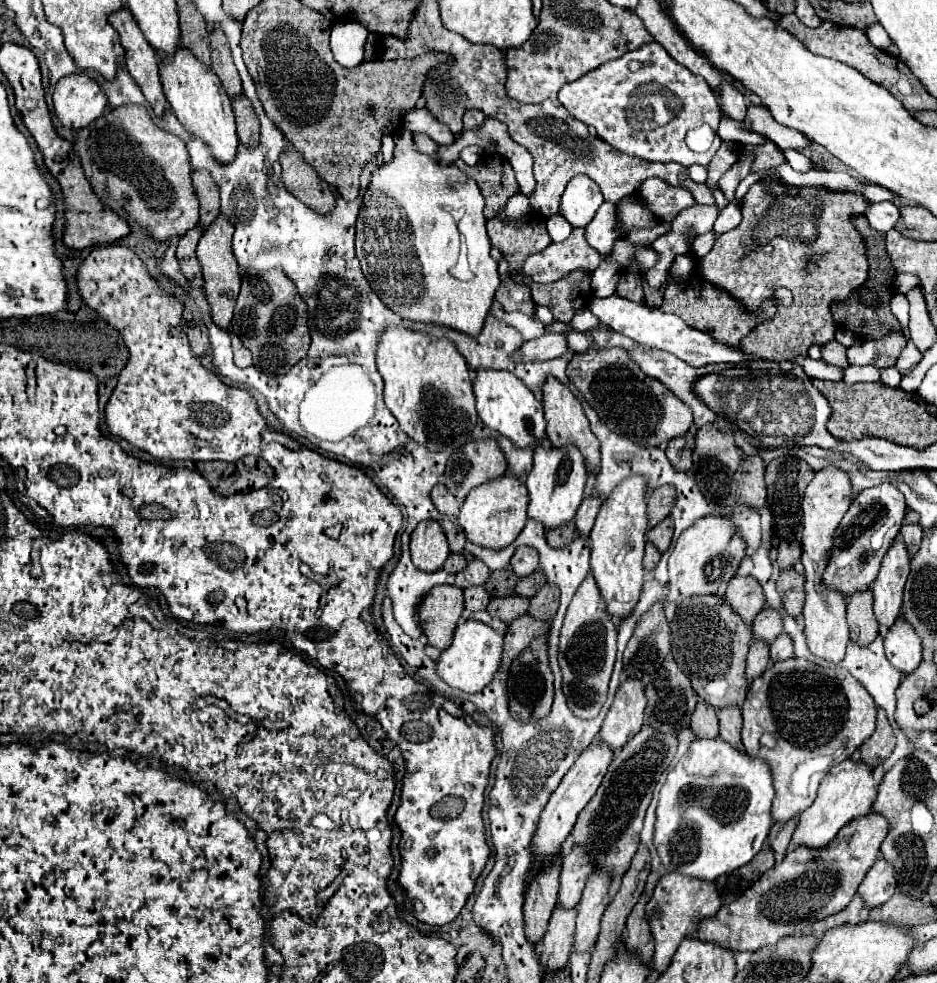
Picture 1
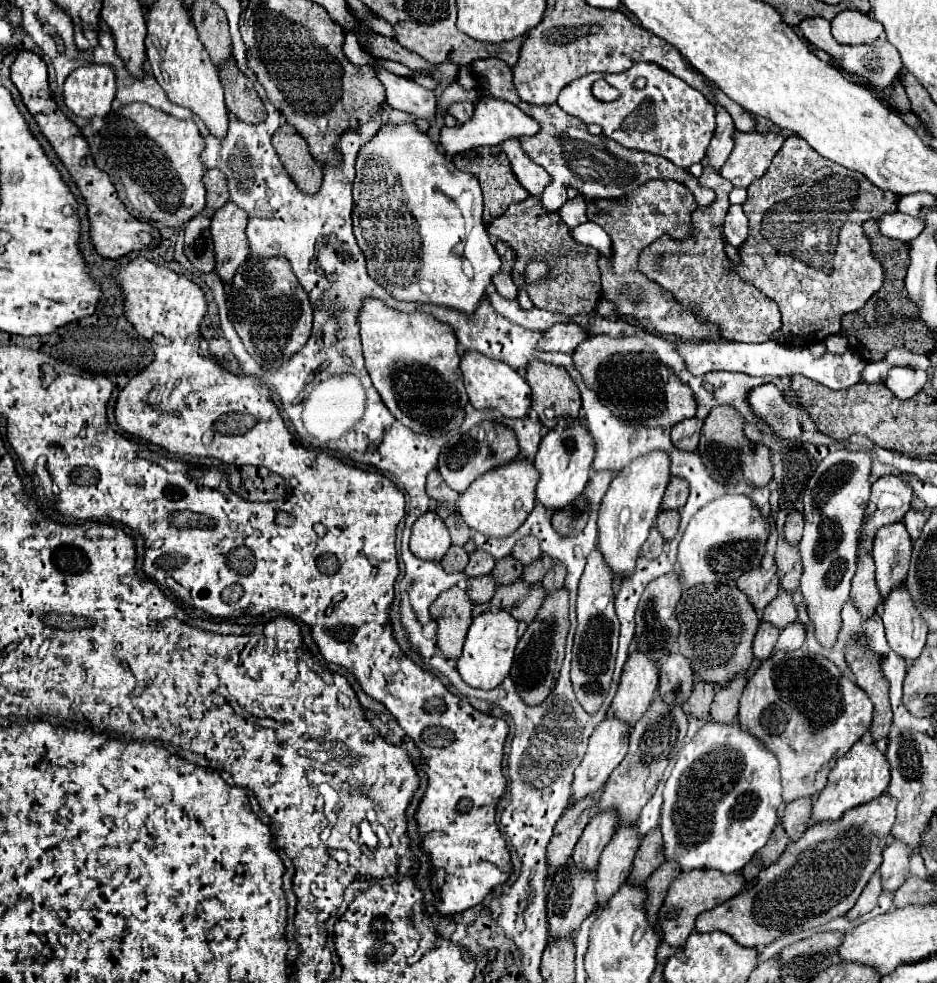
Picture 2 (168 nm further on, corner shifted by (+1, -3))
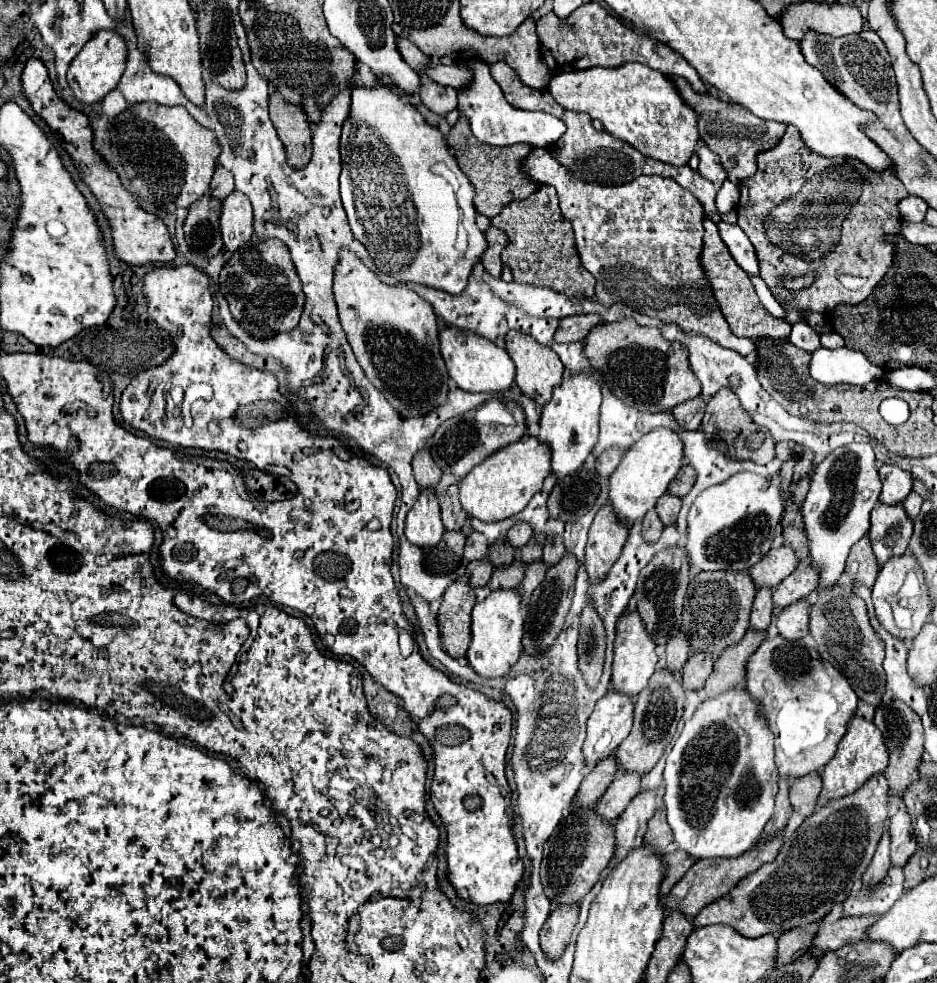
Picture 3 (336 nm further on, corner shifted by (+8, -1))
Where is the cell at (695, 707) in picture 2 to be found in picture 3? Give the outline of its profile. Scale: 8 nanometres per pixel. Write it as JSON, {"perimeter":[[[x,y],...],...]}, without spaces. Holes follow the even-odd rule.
{"perimeter":[[[693,653],[681,671],[683,673],[683,689],[691,689],[691,691],[703,689],[711,671],[713,671],[713,657],[703,655],[703,653]]]}

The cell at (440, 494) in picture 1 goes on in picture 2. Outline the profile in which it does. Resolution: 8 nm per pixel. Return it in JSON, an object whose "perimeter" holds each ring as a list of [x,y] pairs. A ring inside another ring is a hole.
{"perimeter":[[[434,469],[434,471],[428,473],[426,493],[428,493],[432,499],[436,499],[436,501],[454,501],[454,499],[458,497],[458,493],[456,493],[454,489],[450,489],[450,487],[442,481],[438,469]]]}

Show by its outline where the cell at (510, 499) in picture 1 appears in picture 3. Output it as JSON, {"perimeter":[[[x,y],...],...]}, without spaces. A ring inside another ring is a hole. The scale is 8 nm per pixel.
{"perimeter":[[[535,437],[521,439],[489,455],[483,463],[475,465],[467,477],[459,483],[461,507],[475,519],[493,523],[503,521],[511,515],[523,511],[529,499],[543,487],[545,477],[551,473],[551,455],[547,445],[539,443]]]}

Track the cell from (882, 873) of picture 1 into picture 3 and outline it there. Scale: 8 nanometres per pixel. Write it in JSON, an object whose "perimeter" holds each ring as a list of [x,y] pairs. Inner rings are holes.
{"perimeter":[[[899,809],[889,819],[889,835],[891,835],[891,867],[903,867],[917,851],[917,843],[911,831],[911,819],[905,809]]]}

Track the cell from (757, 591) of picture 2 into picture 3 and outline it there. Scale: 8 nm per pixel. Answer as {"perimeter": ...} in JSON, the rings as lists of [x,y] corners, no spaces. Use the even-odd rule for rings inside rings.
{"perimeter":[[[789,547],[771,549],[759,563],[749,569],[749,575],[755,587],[771,587],[775,589],[787,575],[795,571],[795,553]]]}

